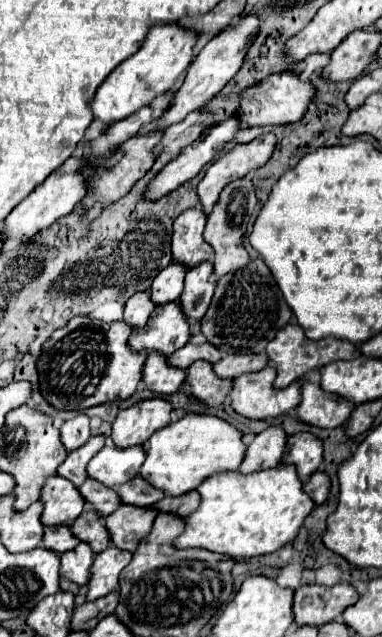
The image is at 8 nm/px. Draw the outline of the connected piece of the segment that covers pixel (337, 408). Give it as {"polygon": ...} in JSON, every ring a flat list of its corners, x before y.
{"polygon":[[306,382,302,384,302,402,296,408,296,418,320,428,338,428,346,424,352,408,354,404,348,400,338,400,338,396,322,392,318,384]]}

